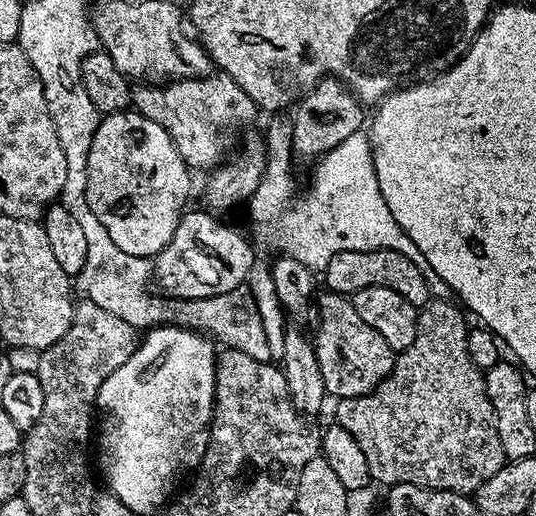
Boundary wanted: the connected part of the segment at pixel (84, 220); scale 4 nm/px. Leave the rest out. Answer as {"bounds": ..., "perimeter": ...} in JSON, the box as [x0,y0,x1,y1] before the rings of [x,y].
{"bounds":[62,184,286,362],"perimeter":[[[82,184],[80,200],[62,200],[62,205],[78,219],[78,225],[86,235],[86,268],[78,276],[78,286],[84,289],[83,297],[122,316],[137,331],[144,332],[158,326],[180,326],[184,330],[195,330],[225,347],[246,352],[254,360],[272,362],[283,359],[282,344],[286,315],[284,305],[274,292],[272,267],[269,259],[257,257],[248,274],[246,285],[222,292],[222,296],[205,298],[173,298],[165,296],[154,285],[154,266],[142,256],[130,256],[128,250],[118,248],[106,232],[106,224],[98,220],[98,212],[90,197],[90,184]]]}

